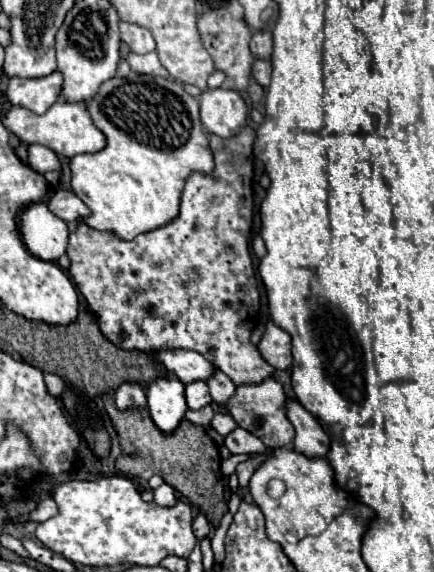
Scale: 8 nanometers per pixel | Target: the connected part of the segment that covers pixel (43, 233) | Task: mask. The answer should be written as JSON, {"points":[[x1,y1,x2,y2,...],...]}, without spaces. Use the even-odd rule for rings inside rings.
{"points":[[45,202,31,204,21,214,21,234,27,250,47,262,57,262,67,250,67,224,53,216]]}

